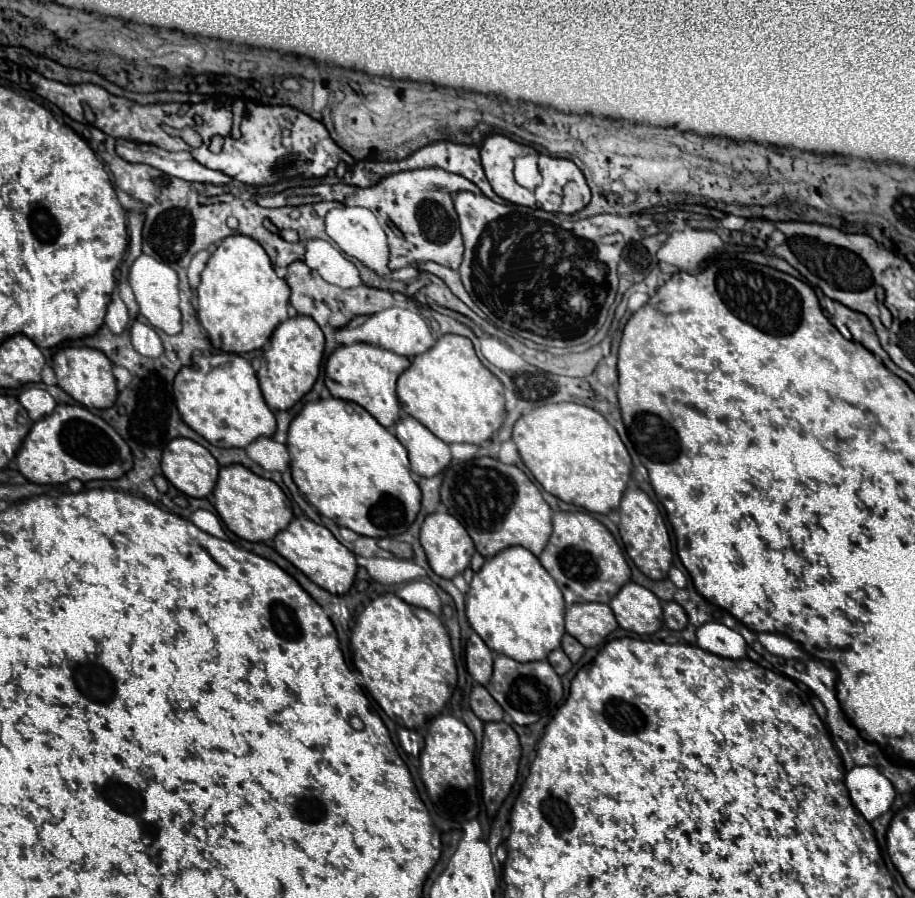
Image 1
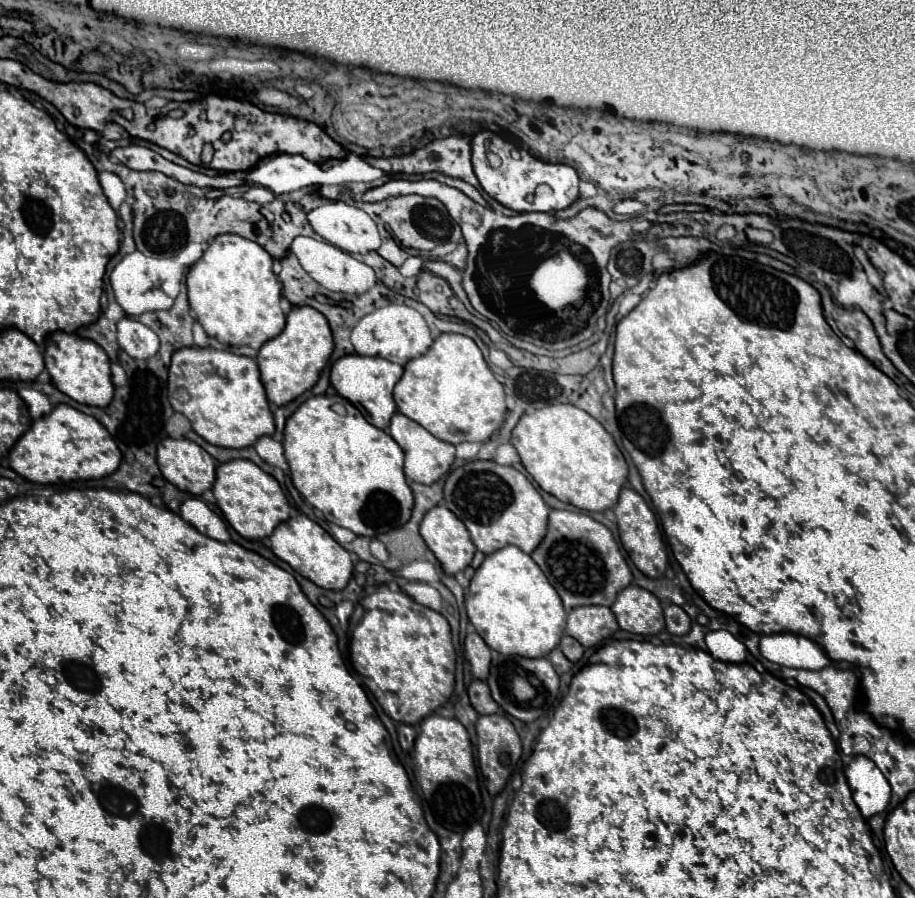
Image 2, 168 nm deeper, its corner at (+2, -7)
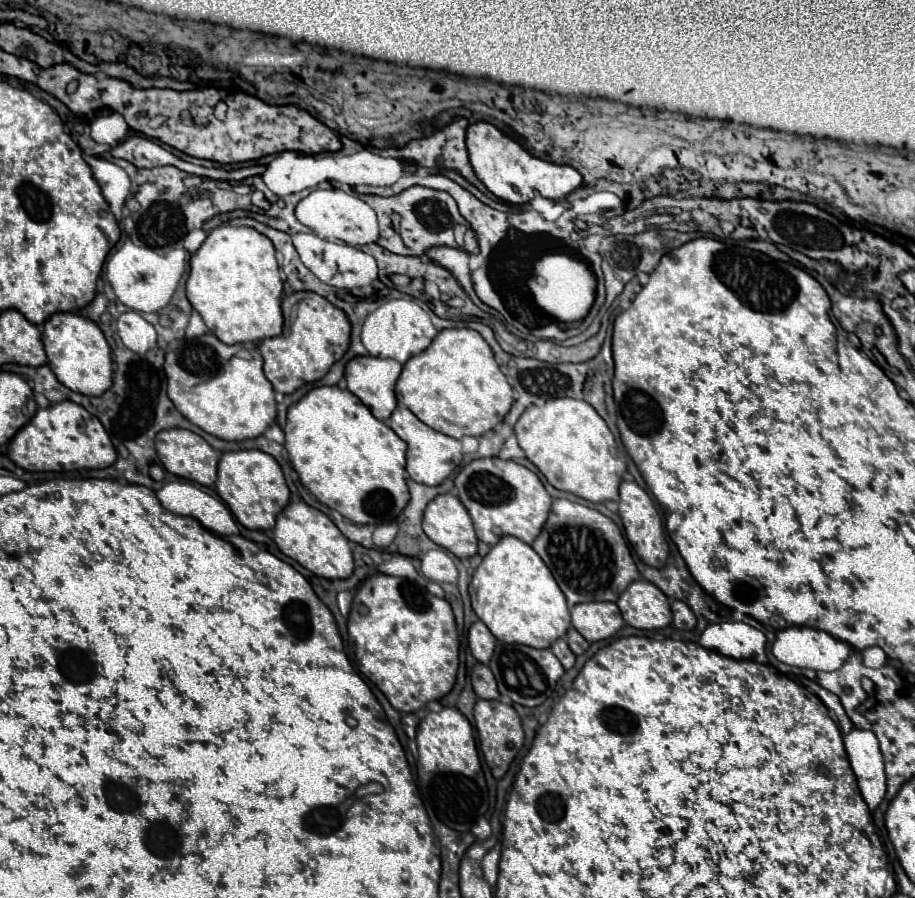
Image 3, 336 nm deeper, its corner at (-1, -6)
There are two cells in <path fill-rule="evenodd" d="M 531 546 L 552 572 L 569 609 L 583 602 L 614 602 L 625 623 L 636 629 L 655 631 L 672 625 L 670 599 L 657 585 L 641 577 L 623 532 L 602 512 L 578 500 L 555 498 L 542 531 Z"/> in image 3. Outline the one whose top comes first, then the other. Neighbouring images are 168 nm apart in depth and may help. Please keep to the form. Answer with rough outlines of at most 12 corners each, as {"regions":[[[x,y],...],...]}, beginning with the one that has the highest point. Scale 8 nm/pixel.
{"regions":[[[553,499],[531,546],[569,609],[642,578],[614,520]],[[643,578],[615,602],[627,625],[672,625],[670,599]]]}

